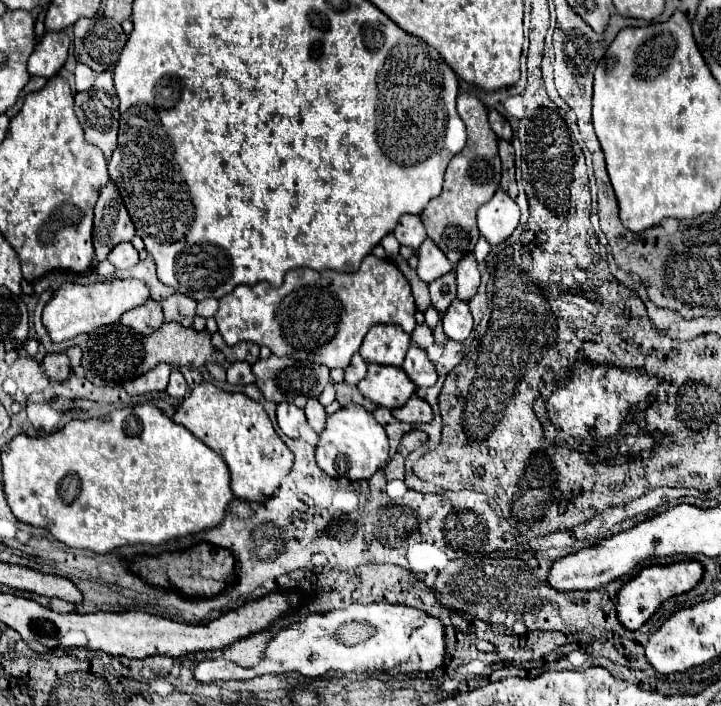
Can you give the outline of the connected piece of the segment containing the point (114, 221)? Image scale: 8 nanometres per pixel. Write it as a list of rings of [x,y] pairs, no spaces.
[[[108,182],[100,188],[98,202],[94,208],[94,254],[96,260],[106,260],[108,252],[120,244],[130,242],[134,236],[134,224],[128,216],[128,210],[116,190],[114,182]]]

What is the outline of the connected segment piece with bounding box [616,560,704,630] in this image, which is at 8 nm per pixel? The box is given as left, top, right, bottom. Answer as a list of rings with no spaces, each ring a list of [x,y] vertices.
[[[686,560],[686,562],[674,562],[668,566],[646,566],[642,568],[632,580],[628,580],[620,590],[618,590],[618,600],[616,600],[616,614],[620,618],[620,624],[628,630],[636,630],[640,628],[658,608],[664,600],[668,600],[670,596],[682,594],[692,590],[700,578],[704,574],[702,564],[694,562],[694,560]]]

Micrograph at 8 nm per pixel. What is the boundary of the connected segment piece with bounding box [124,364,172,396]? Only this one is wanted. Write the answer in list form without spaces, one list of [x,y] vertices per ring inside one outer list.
[[[160,364],[148,370],[146,374],[130,380],[124,388],[128,394],[148,394],[148,392],[162,392],[168,386],[168,376],[170,376],[170,364]]]

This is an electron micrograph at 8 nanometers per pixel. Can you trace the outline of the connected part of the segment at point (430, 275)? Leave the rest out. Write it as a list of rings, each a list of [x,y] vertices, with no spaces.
[[[428,238],[422,242],[422,246],[418,248],[418,276],[422,282],[430,284],[436,278],[448,274],[448,270],[452,270],[454,266],[448,262],[448,258],[444,258],[444,254],[438,250],[438,246]]]

